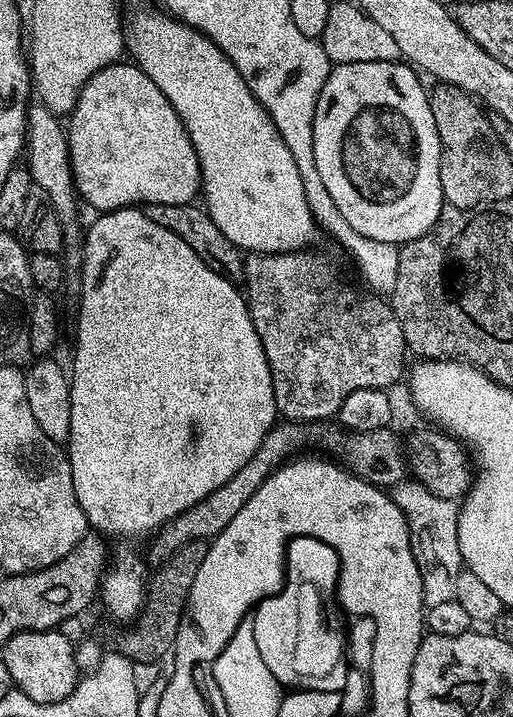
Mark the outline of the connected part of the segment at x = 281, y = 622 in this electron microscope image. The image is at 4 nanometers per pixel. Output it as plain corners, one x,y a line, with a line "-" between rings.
296,536
289,542
282,542
282,547
286,549
284,585
273,596
261,600
254,609
258,618
258,652
270,658
270,667
278,681
291,687
298,682
309,685
311,677
338,668
339,631
330,622
335,612
328,602
318,604
316,590
316,586
332,586
336,564
332,551
309,536

